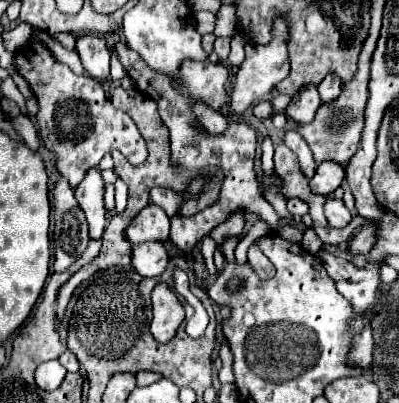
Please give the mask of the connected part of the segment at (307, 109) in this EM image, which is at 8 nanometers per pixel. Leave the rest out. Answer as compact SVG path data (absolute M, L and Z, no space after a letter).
M305 86L303 90L299 90L299 94L293 96L289 106L285 108L285 114L295 122L305 124L305 122L311 122L319 104L321 104L321 98L317 92L317 86Z

